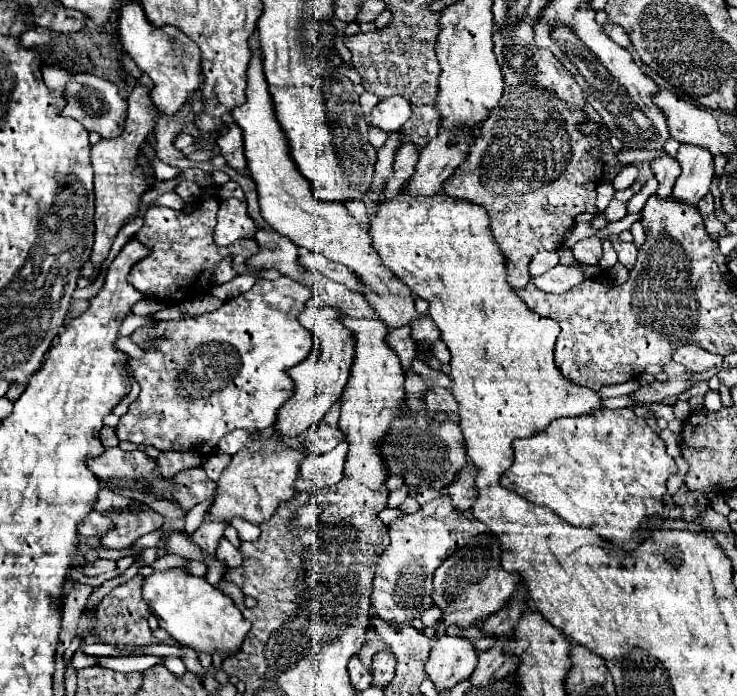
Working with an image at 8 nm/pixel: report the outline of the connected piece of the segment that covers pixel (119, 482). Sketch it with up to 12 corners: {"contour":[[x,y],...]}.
{"contour":[[107,449],[89,461],[101,487],[175,501],[213,497],[203,467],[161,477],[145,451]]}

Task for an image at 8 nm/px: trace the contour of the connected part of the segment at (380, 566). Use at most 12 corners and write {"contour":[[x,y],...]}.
{"contour":[[449,495],[389,523],[371,605],[411,623],[433,607],[433,571],[481,521]]}

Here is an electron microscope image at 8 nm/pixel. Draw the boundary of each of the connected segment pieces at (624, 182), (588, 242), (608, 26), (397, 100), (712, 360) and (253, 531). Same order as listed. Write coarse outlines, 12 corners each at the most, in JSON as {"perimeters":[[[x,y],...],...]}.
{"perimeters":[[[625,165],[613,179],[615,189],[627,189],[637,179],[639,169]],[[581,239],[571,247],[579,263],[597,265],[601,241]],[[605,23],[607,33],[617,45],[631,47],[629,35],[617,23]],[[387,97],[371,113],[371,125],[399,129],[411,117],[405,97]],[[683,345],[673,361],[701,373],[721,365],[721,355]],[[233,517],[231,525],[241,539],[257,541],[259,527],[243,517]]]}

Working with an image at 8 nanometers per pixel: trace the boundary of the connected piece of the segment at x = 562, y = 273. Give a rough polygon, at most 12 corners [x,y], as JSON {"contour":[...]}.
{"contour":[[565,265],[533,277],[537,289],[563,293],[583,279]]}

